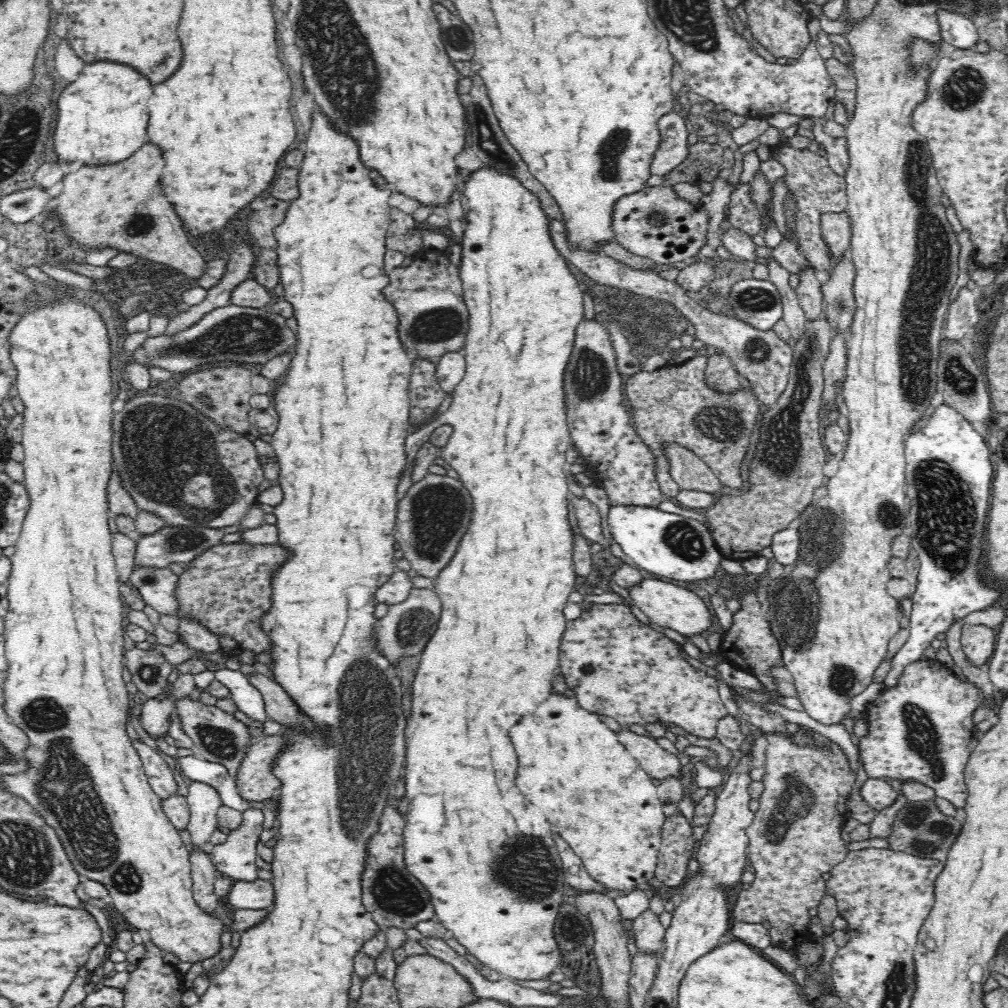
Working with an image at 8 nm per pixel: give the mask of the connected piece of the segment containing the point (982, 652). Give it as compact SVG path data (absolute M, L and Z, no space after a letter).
M963 624L960 644L968 663L974 667L988 663L995 649L996 638L997 634L992 628Z

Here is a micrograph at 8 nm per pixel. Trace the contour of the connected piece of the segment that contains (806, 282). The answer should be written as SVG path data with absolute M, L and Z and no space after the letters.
M806 264L806 266L802 266L796 272L799 281L794 291L796 291L801 302L801 307L805 312L806 318L809 320L824 315L824 295L822 285L818 281L818 278L816 278L815 270L816 268L810 264Z

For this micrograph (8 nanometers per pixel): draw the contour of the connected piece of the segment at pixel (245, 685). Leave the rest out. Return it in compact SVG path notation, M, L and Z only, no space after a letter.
M226 666L212 671L214 678L230 691L229 697L234 700L238 711L258 722L264 723L270 719L261 693L253 688L241 671L227 669Z

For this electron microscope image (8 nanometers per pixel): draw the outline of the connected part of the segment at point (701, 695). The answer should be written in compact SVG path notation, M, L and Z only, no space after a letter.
M592 603L580 618L567 622L560 646L560 670L582 708L596 716L611 716L623 726L661 724L680 726L694 736L717 736L717 724L728 715L718 692L716 679L706 670L695 668L682 655L682 647L663 632L653 630L634 617L630 608L620 604Z

